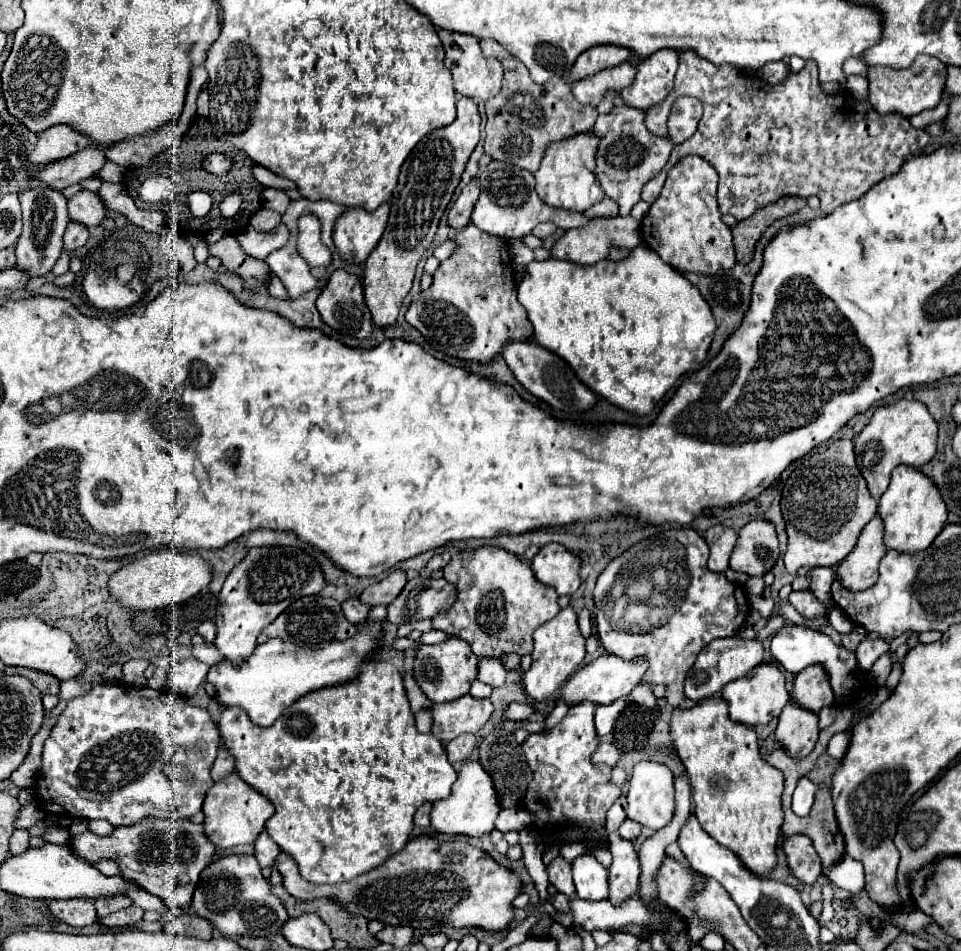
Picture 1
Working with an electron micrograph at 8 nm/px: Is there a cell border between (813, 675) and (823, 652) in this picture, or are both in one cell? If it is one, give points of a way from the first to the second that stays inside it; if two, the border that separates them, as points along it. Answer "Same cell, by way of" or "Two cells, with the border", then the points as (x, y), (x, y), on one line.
Two cells, with the border (796, 675), (808, 666), (821, 664), (829, 672), (830, 682), (835, 694), (835, 703)

